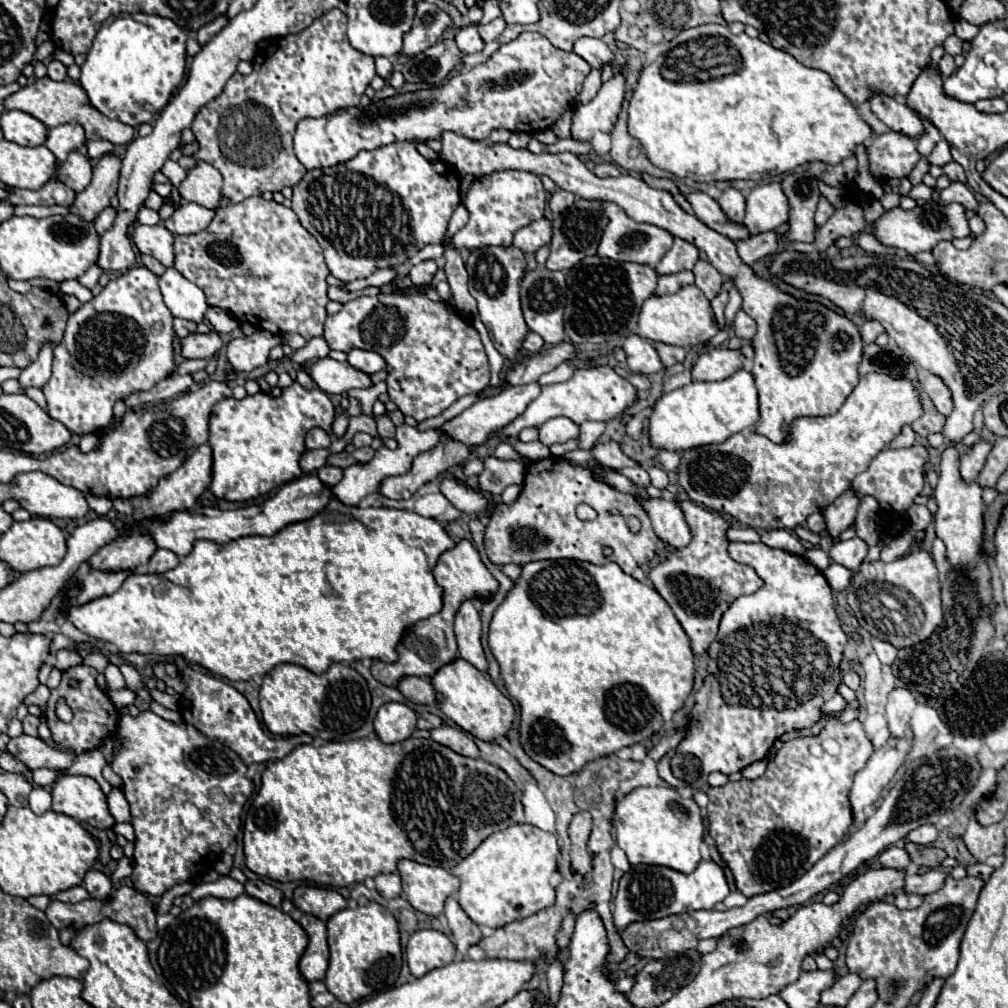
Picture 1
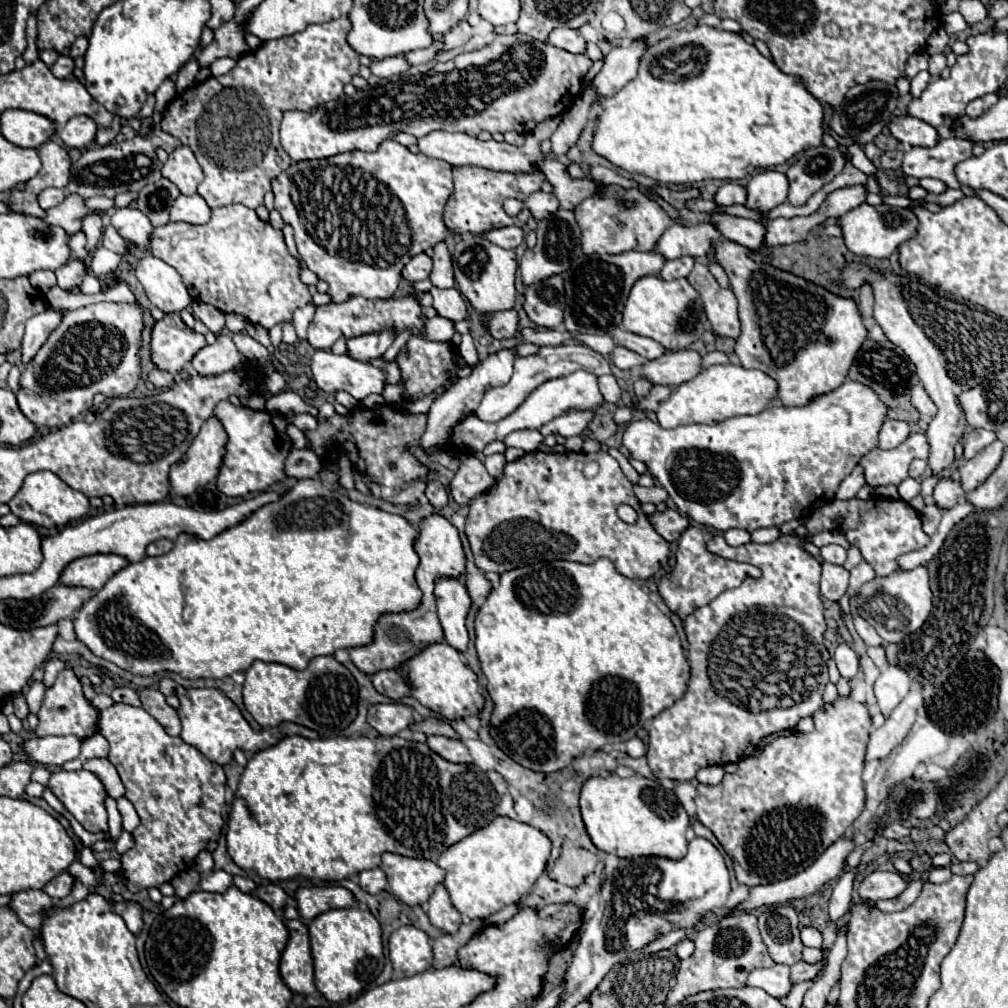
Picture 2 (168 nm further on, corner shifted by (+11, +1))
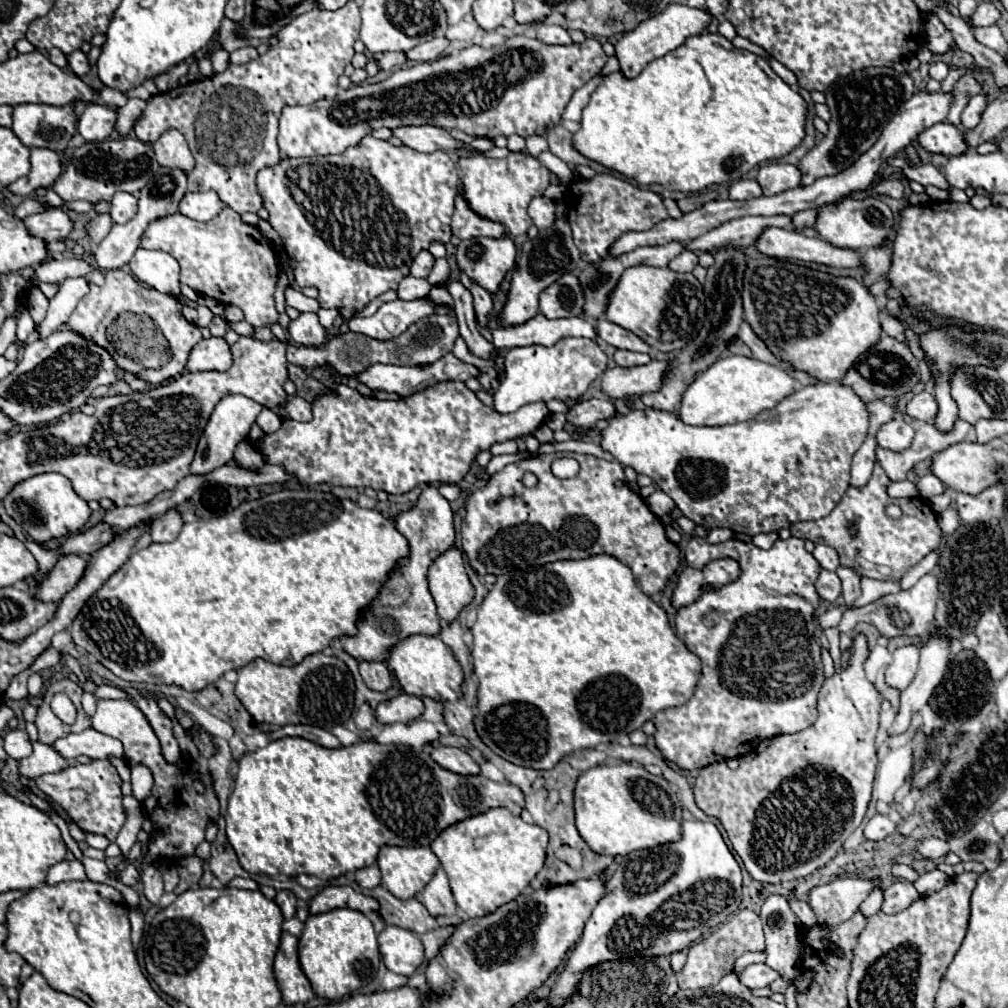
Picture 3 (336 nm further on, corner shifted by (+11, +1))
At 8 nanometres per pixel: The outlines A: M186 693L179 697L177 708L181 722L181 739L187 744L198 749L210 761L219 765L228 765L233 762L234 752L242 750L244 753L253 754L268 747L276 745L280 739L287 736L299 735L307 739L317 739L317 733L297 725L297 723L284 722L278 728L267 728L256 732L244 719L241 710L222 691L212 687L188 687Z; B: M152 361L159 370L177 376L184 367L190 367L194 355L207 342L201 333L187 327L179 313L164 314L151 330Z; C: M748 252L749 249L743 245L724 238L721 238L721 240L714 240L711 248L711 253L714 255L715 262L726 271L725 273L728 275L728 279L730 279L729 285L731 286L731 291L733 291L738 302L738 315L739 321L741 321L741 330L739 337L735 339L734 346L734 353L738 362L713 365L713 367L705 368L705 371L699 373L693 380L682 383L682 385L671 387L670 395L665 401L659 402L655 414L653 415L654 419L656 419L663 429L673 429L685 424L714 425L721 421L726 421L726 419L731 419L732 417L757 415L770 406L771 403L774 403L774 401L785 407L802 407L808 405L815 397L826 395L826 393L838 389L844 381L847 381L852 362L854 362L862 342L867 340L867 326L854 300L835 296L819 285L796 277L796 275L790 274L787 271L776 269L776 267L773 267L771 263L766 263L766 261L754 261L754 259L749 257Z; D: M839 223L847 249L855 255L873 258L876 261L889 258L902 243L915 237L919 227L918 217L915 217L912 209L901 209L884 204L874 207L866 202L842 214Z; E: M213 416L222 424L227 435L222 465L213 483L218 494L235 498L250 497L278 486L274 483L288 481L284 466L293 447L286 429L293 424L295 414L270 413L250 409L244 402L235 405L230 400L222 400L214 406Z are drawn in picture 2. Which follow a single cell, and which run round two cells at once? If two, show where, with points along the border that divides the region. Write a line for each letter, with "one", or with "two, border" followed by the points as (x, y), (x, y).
A: one
B: one
C: two, border (737, 362), (744, 367), (757, 368), (768, 374), (777, 385), (775, 400)
D: one
E: one

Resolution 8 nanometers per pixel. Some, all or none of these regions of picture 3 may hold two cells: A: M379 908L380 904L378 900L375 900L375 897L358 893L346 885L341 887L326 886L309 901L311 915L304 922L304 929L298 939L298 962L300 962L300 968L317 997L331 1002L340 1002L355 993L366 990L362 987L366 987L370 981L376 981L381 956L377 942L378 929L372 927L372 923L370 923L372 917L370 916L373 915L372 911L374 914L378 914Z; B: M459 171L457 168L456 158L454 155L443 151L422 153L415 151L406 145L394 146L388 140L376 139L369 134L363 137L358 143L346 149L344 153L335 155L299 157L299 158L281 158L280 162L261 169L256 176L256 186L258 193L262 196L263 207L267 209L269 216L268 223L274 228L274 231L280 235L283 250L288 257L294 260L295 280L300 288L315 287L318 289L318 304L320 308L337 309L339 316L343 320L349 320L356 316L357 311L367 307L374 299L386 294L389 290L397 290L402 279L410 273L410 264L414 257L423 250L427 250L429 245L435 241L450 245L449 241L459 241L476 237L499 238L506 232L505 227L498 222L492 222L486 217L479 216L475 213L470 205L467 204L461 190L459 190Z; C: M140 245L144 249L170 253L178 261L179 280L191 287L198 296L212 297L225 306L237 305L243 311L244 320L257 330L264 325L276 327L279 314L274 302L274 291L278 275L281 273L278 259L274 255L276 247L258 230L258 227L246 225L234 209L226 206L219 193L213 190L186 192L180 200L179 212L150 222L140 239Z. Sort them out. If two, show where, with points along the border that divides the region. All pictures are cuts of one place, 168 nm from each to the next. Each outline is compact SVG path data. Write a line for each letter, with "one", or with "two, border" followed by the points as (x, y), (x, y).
A: two, border (311, 914), (326, 912), (332, 908), (347, 907), (359, 910), (369, 916)
B: two, border (459, 190), (455, 195), (453, 213), (449, 223), (453, 238)
C: two, border (226, 206), (218, 214), (204, 221), (195, 220), (178, 212)

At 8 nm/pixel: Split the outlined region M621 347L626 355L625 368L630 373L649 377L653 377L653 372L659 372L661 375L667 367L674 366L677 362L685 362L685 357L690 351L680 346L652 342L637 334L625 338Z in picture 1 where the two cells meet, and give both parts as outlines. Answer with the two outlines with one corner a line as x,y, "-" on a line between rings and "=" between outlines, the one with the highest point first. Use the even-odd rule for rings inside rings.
636,334
625,338
621,347
626,355
625,368
630,373
644,374
649,377
653,377
653,372
659,372
659,375
663,374
665,369
652,341
=
652,342
653,347
657,350
659,358
663,364
664,369
674,366
677,362
685,362
685,357
690,350
680,348
680,346
671,346
670,344
663,344
663,342

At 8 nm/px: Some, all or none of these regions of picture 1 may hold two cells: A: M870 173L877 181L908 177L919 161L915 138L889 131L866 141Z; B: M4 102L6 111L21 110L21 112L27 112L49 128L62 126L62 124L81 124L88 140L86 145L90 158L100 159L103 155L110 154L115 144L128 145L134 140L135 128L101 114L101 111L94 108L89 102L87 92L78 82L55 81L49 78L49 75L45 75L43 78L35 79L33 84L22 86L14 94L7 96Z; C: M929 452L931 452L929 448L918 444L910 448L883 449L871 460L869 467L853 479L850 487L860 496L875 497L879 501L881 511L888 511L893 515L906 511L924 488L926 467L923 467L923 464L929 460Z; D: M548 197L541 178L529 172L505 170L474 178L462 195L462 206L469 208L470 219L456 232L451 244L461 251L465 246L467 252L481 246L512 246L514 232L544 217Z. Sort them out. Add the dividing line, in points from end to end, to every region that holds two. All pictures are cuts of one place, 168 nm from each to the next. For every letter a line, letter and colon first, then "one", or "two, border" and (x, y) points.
A: one
B: two, border (88, 142), (92, 139), (103, 137), (114, 144)
C: one
D: one

